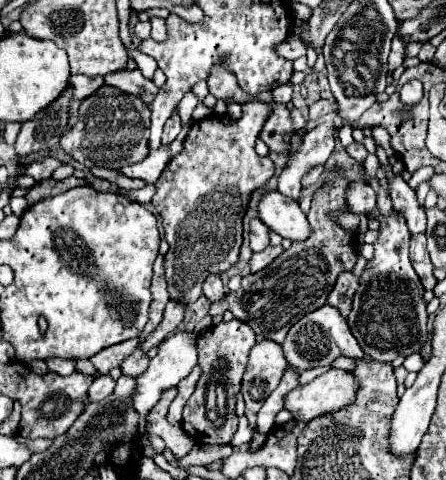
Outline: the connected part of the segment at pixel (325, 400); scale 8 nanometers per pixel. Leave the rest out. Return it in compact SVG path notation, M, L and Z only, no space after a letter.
M328 369L304 387L296 387L284 399L284 407L304 421L336 413L354 403L360 385L356 377L342 369Z

